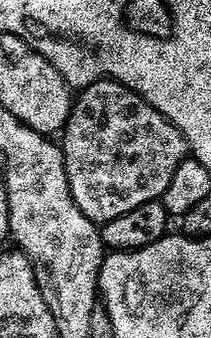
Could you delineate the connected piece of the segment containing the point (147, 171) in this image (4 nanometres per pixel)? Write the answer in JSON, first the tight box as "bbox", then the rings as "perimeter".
{"bbox":[60,79,188,227],"perimeter":[[[109,79],[97,81],[95,85],[89,85],[77,94],[70,110],[70,118],[60,137],[60,148],[66,160],[66,174],[68,175],[68,183],[72,191],[72,199],[76,203],[76,207],[80,207],[80,211],[84,211],[87,219],[93,221],[99,227],[106,225],[112,219],[120,219],[120,215],[128,215],[128,211],[136,211],[136,207],[144,207],[144,203],[161,201],[162,196],[168,191],[168,183],[172,183],[172,175],[176,175],[176,167],[180,167],[180,163],[187,160],[188,157],[184,135],[173,123],[164,115],[160,115],[160,111],[152,108],[139,93],[133,93],[119,81]]]}

